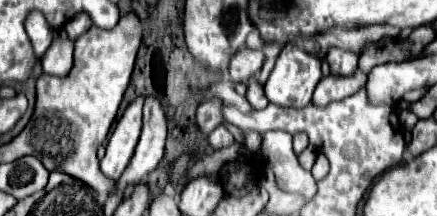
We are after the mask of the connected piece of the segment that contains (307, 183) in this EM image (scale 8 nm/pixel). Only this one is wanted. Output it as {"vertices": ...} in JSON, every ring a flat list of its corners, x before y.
{"vertices":[[270,130,262,140,262,154,284,192,300,192,310,200,316,194,316,180,304,170,292,150,292,134]]}

